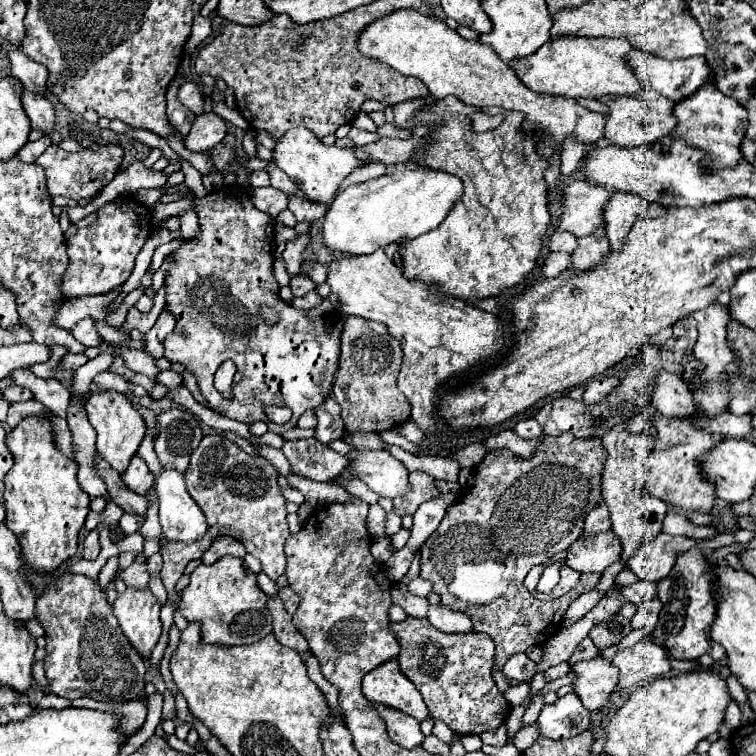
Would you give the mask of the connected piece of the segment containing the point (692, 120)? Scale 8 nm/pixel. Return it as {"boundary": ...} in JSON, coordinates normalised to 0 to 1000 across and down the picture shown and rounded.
{"boundary":[[[935,111],[933,116],[927,116],[927,122],[917,122],[911,132],[893,135],[890,153],[896,153],[896,169],[890,169],[885,180],[877,180],[872,185],[877,198],[882,198],[893,183],[903,183],[911,193],[919,193],[935,201],[938,222],[962,222],[962,220],[972,220],[980,212],[978,193],[985,177],[983,156],[988,156],[988,148],[970,130],[956,127],[946,116],[946,111]]]}

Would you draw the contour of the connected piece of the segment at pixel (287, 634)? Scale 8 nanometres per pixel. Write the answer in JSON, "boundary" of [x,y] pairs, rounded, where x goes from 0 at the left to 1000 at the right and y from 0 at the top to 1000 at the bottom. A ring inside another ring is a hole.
{"boundary":[[[356,791],[353,794],[353,807],[361,815],[361,839],[364,839],[366,849],[385,857],[385,860],[390,860],[390,862],[396,862],[396,868],[401,868],[401,876],[406,876],[406,870],[409,870],[406,847],[385,825],[385,815],[377,810],[374,796],[369,791]]]}

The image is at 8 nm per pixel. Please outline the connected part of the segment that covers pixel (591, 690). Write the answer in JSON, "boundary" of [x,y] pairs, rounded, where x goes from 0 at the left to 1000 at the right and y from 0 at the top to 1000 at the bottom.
{"boundary":[[[795,868],[761,876],[755,878],[755,886],[761,889],[758,915],[774,931],[774,937],[776,939],[798,937],[816,907],[819,886],[803,870]]]}

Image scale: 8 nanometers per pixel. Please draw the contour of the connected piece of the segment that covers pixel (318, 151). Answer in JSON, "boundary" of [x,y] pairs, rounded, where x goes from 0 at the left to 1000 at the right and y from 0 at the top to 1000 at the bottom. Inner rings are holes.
{"boundary":[[[398,167],[380,172],[377,180],[364,185],[361,214],[403,254],[406,262],[425,270],[438,270],[448,243],[459,235],[459,230],[464,230],[470,222],[478,220],[478,214],[470,209],[470,196],[430,193],[425,190],[425,185],[414,180],[414,175]]]}

